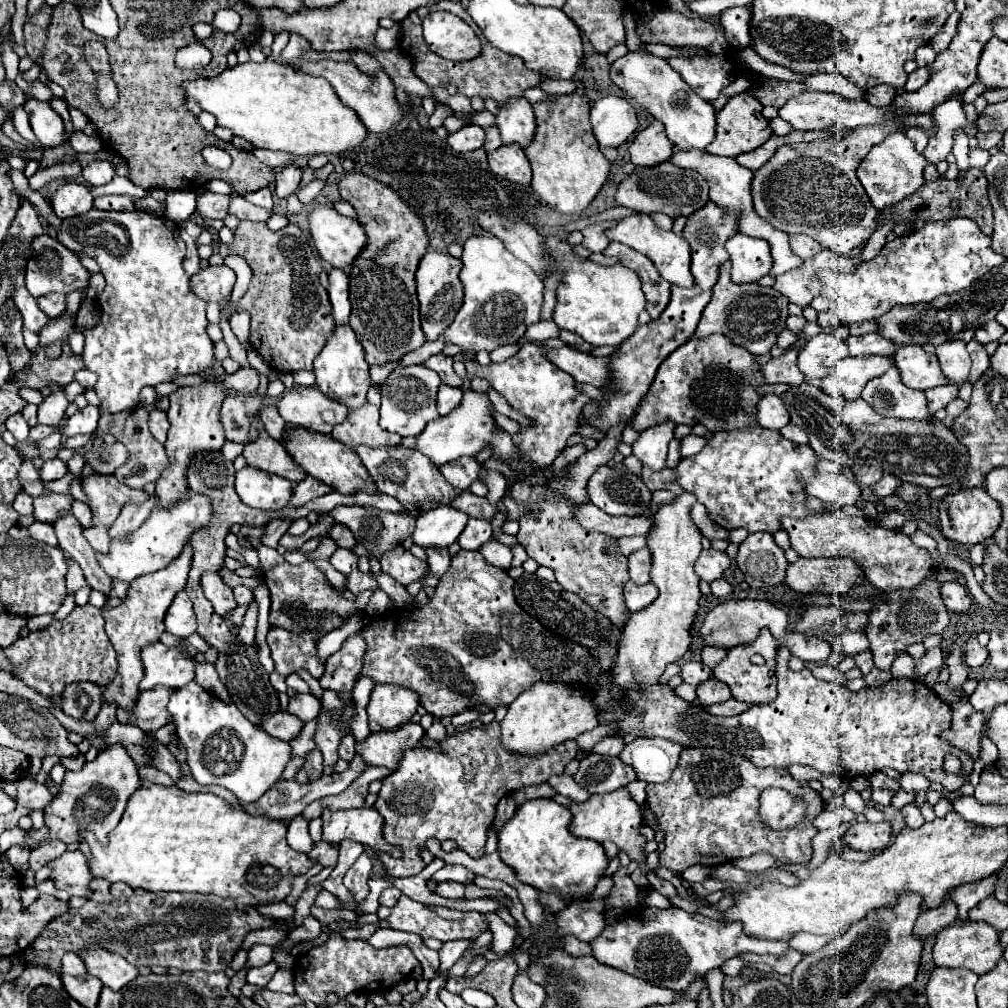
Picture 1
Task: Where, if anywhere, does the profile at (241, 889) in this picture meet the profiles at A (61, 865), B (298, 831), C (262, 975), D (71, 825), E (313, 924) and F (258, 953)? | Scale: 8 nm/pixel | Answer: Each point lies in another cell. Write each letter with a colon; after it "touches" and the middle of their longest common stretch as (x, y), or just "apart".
A: touches (89, 868)
B: touches (291, 845)
C: apart
D: touches (117, 823)
E: apart
F: apart

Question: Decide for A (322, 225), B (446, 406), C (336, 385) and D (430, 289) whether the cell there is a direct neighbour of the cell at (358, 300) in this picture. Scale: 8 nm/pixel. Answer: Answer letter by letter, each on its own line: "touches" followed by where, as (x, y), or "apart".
A: touches (365, 241)
B: apart
C: touches (360, 343)
D: touches (417, 297)

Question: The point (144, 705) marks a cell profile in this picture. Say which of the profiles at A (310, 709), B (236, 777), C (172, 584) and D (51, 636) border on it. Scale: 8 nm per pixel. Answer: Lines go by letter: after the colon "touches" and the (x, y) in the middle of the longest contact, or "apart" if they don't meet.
A: apart
B: touches (167, 705)
C: touches (133, 704)
D: apart

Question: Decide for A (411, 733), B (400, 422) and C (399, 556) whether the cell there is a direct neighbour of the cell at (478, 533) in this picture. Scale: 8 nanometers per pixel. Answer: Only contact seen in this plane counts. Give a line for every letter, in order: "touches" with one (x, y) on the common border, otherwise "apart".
A: apart
B: apart
C: apart

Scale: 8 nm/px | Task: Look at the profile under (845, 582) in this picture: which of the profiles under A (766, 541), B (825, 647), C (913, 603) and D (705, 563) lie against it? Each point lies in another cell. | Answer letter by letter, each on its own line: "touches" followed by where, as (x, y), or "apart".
A: touches (784, 573)
B: apart
C: touches (853, 585)
D: apart

